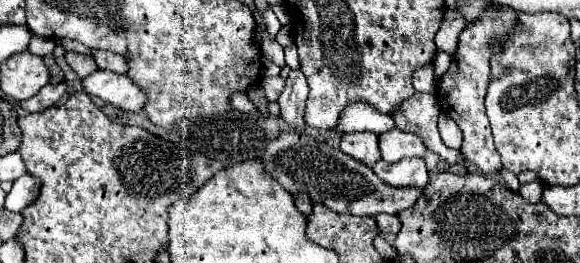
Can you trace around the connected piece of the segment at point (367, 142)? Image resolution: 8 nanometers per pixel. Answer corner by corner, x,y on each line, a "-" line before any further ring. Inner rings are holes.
362,131
362,133
346,133
340,139
340,149
366,163
368,167
372,167
378,159
380,159
380,151
378,151
378,135
370,133
370,131

